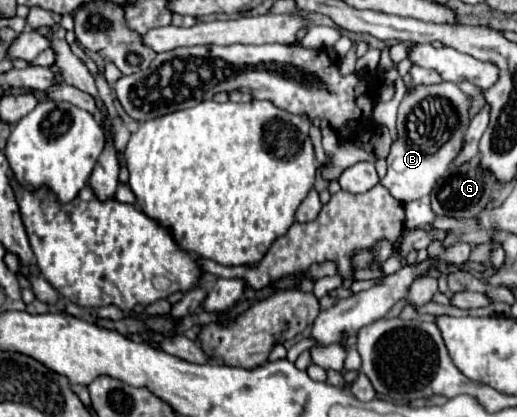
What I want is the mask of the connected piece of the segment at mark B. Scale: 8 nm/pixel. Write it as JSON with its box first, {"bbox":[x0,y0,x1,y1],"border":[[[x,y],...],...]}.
{"bbox":[381,76,469,204],"border":[[[403,76],[407,94],[397,112],[397,140],[393,140],[387,154],[387,174],[381,184],[393,198],[407,204],[427,198],[433,184],[455,162],[465,142],[465,130],[469,128],[469,96],[453,82],[439,82],[433,86],[411,84],[409,76]]]}

